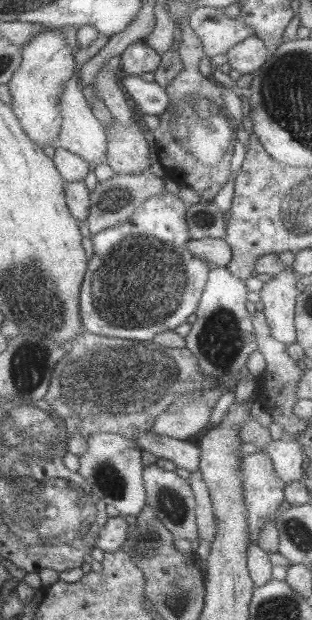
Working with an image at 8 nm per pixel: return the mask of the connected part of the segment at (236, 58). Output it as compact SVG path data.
M249 36L232 47L227 53L227 68L237 69L241 74L255 73L269 58L265 42L257 36Z

